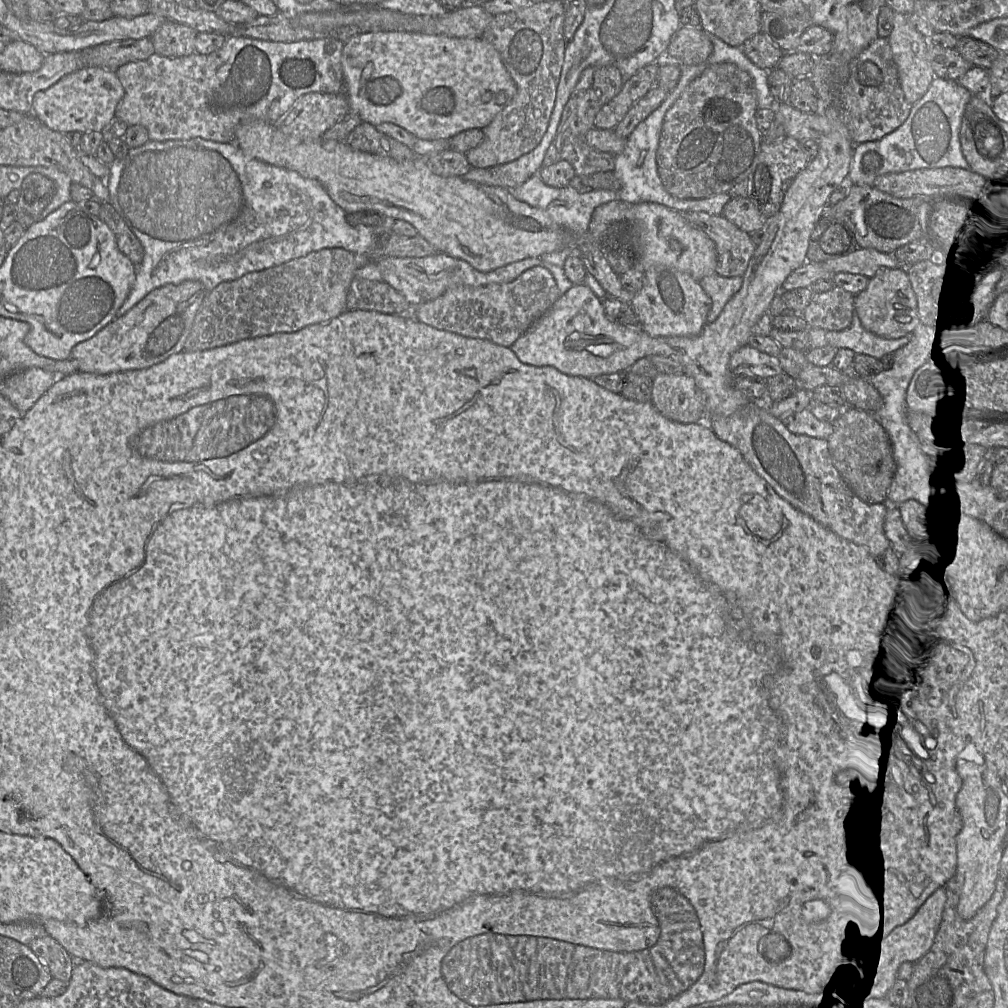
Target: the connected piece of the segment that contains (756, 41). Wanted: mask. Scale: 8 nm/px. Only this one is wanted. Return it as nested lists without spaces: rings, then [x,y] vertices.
[[[758,33],[747,39],[742,50],[748,59],[757,67],[770,71],[778,67],[783,51],[763,33]]]

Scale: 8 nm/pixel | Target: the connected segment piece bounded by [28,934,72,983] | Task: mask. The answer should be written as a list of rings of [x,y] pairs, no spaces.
[[[49,934],[33,939],[29,946],[54,979],[69,983],[72,977],[72,960],[68,951]]]

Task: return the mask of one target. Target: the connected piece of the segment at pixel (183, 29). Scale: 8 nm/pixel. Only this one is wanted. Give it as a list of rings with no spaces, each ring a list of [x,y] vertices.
[[[165,21],[150,36],[155,53],[165,57],[181,57],[195,51],[195,38],[198,32],[181,23]]]

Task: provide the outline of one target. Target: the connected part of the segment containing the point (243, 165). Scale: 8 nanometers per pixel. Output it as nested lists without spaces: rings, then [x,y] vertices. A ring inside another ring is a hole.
[[[203,138],[148,141],[129,149],[125,158],[113,161],[107,187],[110,204],[144,248],[144,258],[137,266],[134,284],[117,310],[118,318],[152,290],[167,284],[198,281],[209,293],[222,282],[279,266],[322,249],[347,246],[356,247],[358,253],[366,253],[380,236],[395,234],[391,231],[391,221],[395,219],[385,218],[380,225],[350,225],[346,221],[347,213],[332,200],[319,181],[252,158],[235,143]]]

